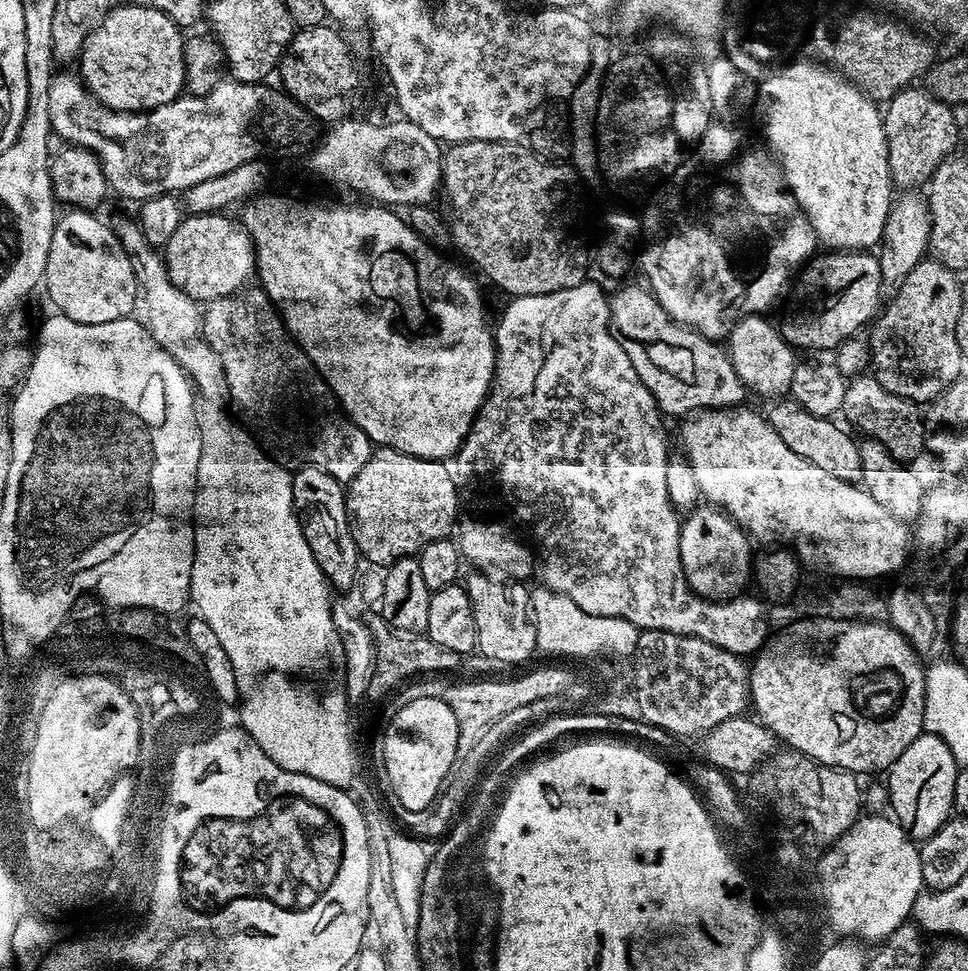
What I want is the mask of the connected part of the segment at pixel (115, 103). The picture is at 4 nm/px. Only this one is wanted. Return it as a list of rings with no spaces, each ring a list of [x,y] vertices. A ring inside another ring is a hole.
[[[117,3],[86,38],[78,57],[78,75],[92,95],[114,111],[150,111],[185,91],[185,39],[180,25],[162,10]]]

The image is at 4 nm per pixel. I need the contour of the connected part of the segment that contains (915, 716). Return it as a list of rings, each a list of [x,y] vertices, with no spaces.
[[[813,615],[813,620],[796,620],[773,635],[750,664],[751,707],[761,724],[776,735],[781,745],[800,752],[820,764],[853,774],[880,772],[892,764],[914,738],[925,731],[925,665],[899,628],[879,620],[835,620]]]

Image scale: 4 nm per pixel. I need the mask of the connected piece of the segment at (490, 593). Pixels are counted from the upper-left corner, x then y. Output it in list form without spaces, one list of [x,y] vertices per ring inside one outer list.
[[[473,571],[473,576],[466,581],[468,597],[474,610],[475,626],[478,630],[476,646],[479,655],[488,660],[497,660],[500,664],[524,664],[532,655],[537,655],[536,622],[532,612],[531,591],[520,582],[505,582],[500,578],[493,578],[483,571]]]

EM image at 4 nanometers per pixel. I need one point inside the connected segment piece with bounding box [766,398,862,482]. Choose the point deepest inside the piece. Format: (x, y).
(819, 440)

